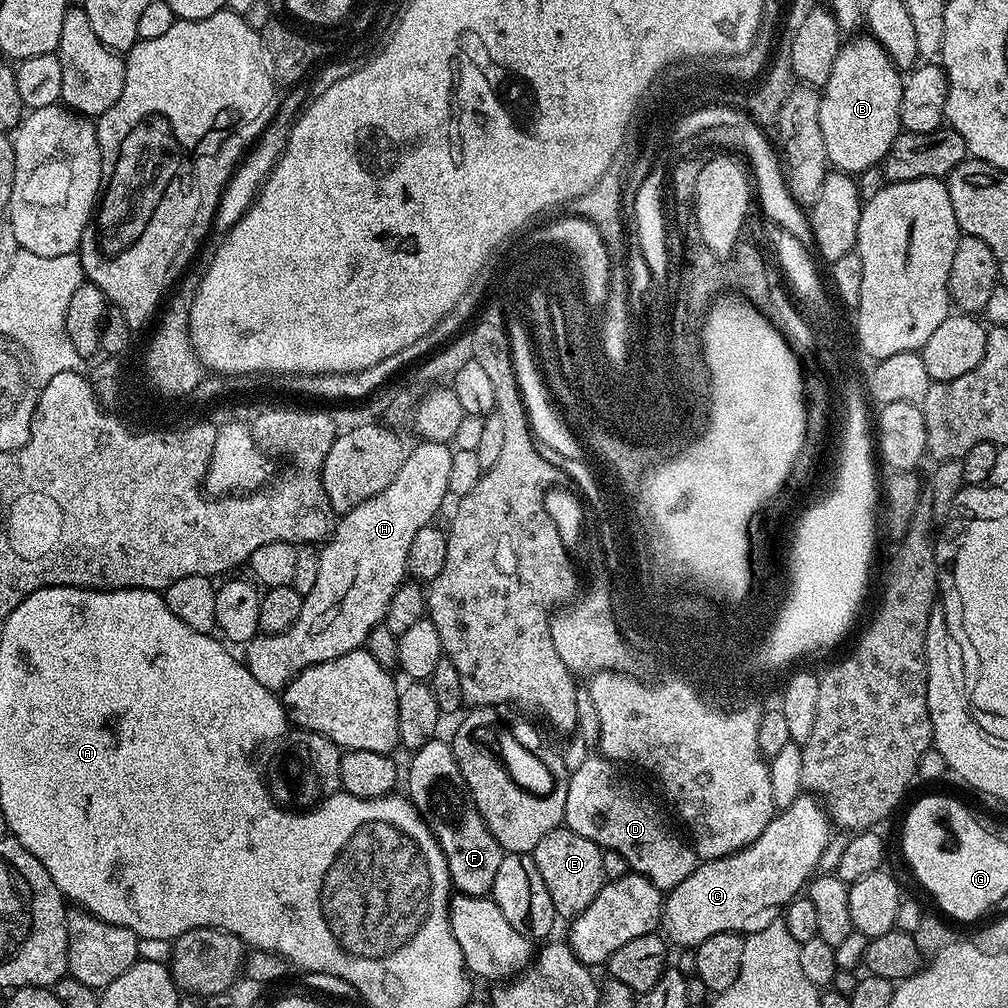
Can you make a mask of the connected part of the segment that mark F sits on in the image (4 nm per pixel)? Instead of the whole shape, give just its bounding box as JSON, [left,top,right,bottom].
[406,738,506,896]

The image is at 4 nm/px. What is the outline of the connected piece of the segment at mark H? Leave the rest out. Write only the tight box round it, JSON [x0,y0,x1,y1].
[246,440,453,690]

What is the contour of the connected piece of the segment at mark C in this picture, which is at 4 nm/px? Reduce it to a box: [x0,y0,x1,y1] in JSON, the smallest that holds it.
[660,794,834,950]

